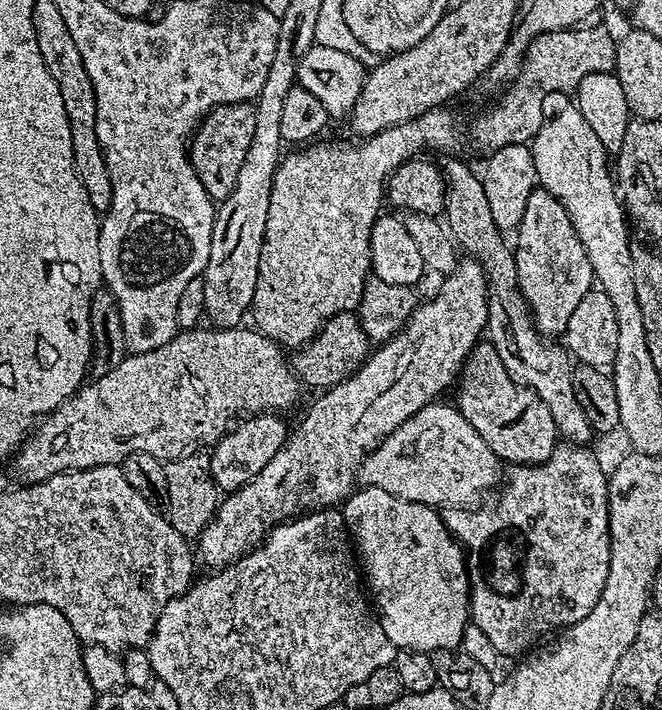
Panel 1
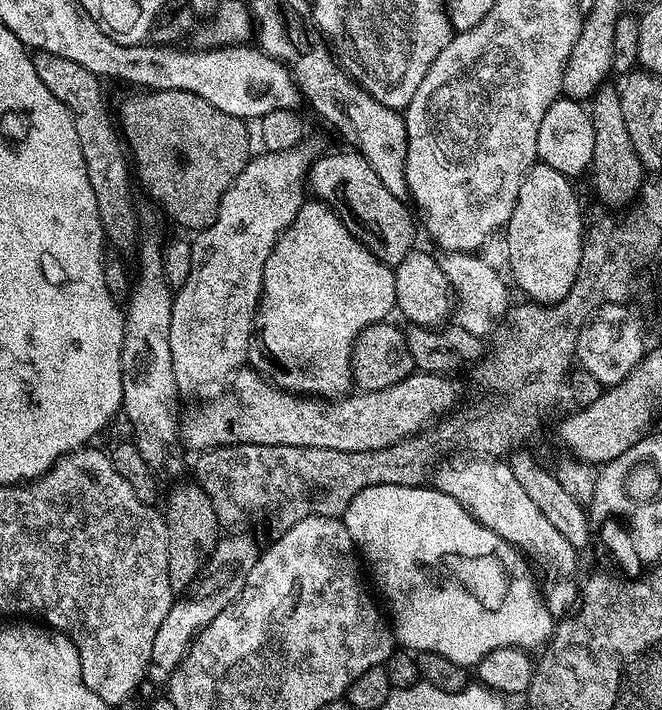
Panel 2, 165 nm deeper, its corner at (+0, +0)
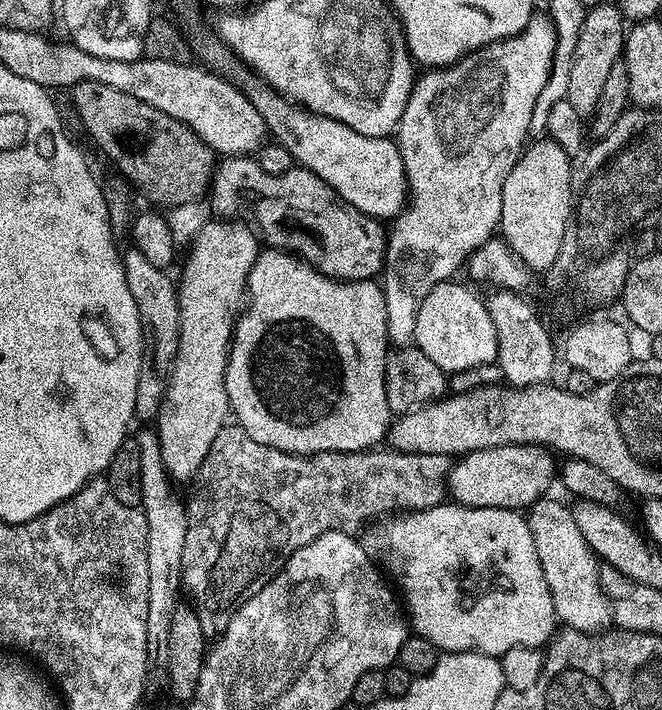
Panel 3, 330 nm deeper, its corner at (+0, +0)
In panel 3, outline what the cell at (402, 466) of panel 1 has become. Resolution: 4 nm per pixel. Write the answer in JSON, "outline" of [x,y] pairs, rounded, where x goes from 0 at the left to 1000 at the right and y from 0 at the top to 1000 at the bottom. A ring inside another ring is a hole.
{"outline":[[[828,703],[810,706],[795,731],[801,752],[807,752],[807,775],[813,775],[813,792],[834,838],[840,872],[847,880],[873,889],[911,892],[924,879],[924,861],[906,824],[908,790],[891,775],[879,746],[873,746],[863,714]]]}

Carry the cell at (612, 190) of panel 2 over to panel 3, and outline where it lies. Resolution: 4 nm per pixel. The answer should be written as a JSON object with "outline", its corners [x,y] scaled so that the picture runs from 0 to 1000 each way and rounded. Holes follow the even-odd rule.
{"outline":[[[929,4],[906,6],[902,11],[890,10],[882,18],[882,30],[873,42],[873,61],[867,63],[867,83],[861,97],[861,117],[856,139],[863,149],[881,166],[900,162],[903,141],[909,138],[909,125],[921,104],[921,93],[940,83],[946,30]]]}

